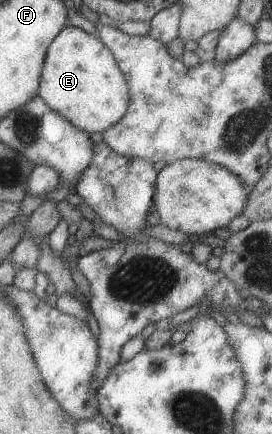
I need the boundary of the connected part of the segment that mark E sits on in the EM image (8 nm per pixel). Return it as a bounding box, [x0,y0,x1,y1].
[37,26,130,134]

